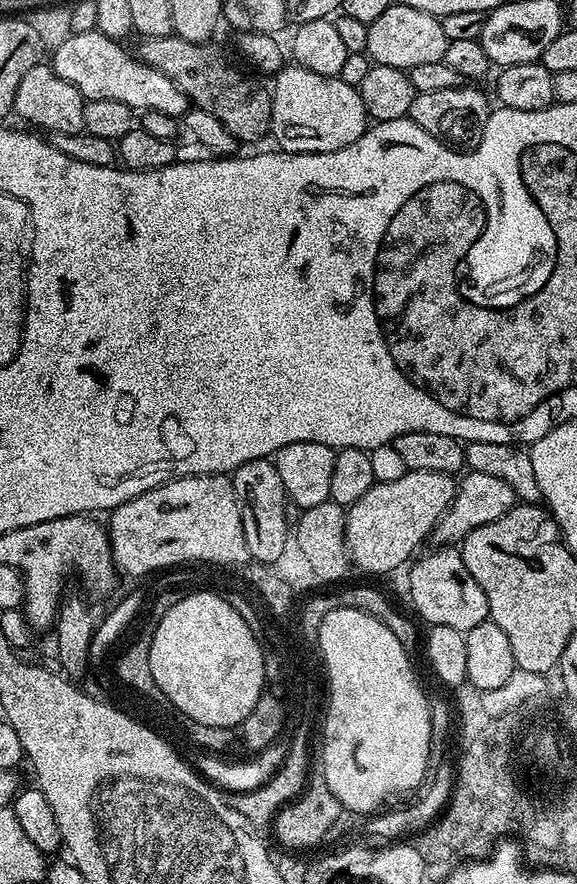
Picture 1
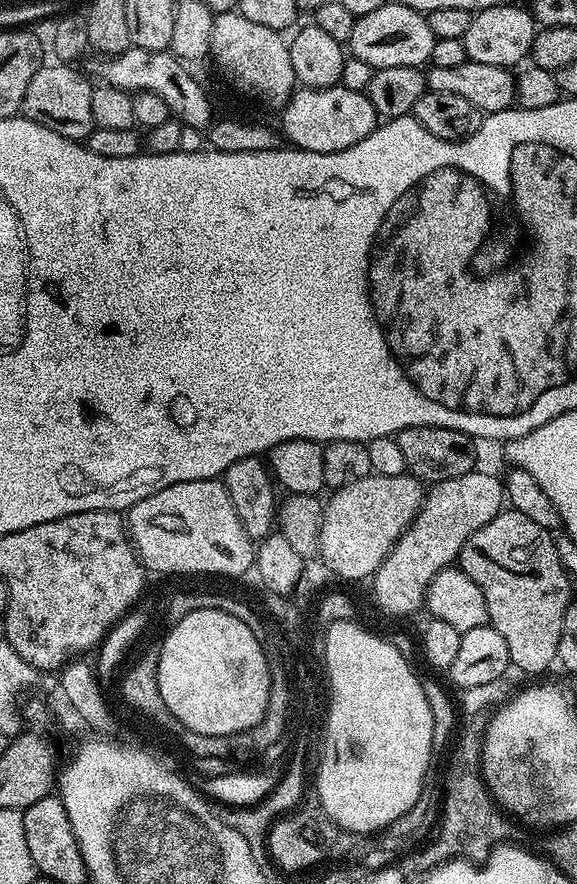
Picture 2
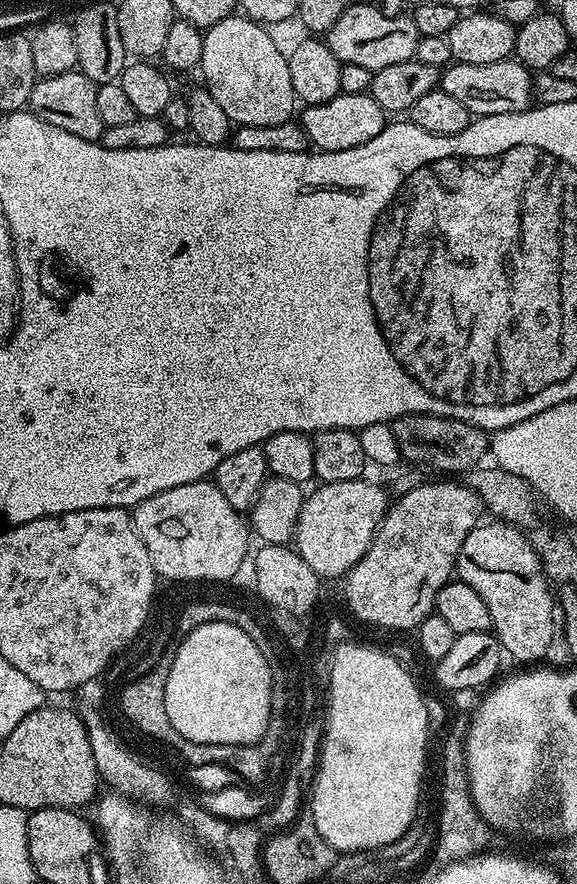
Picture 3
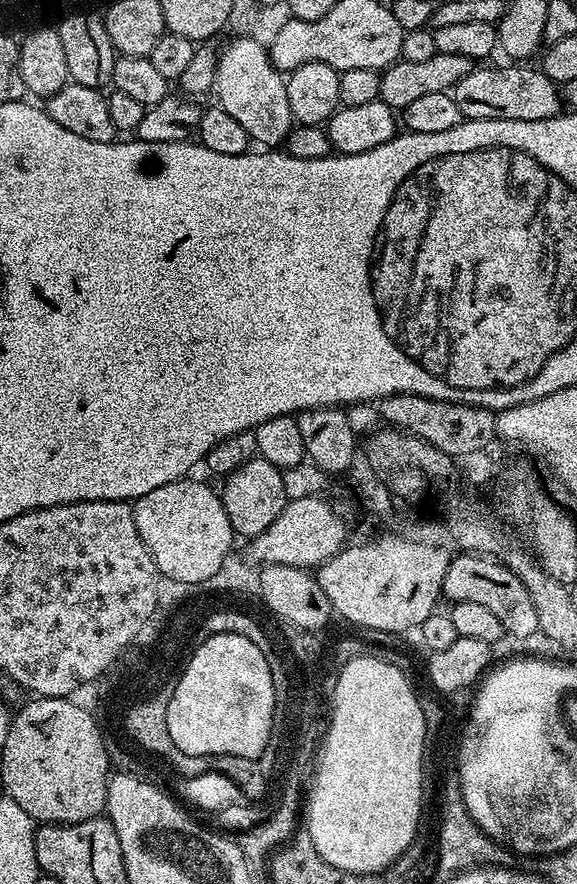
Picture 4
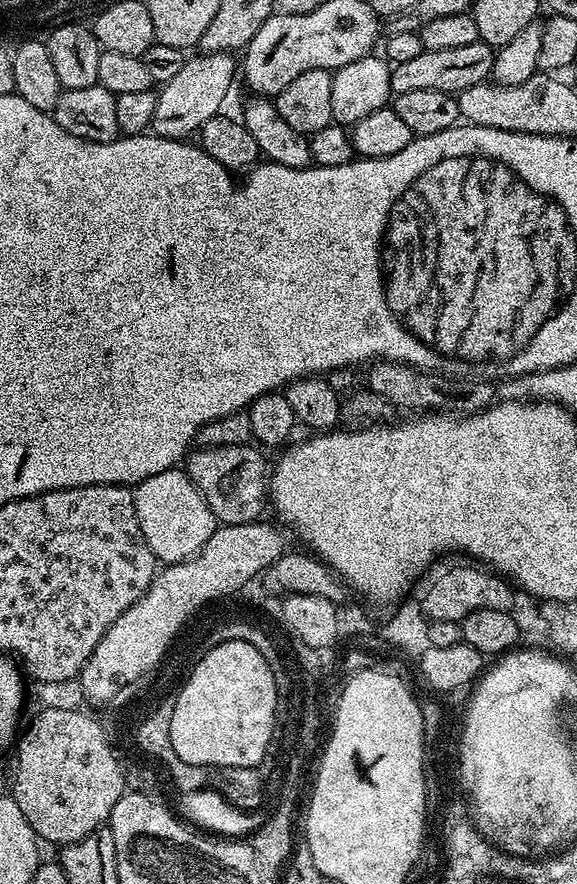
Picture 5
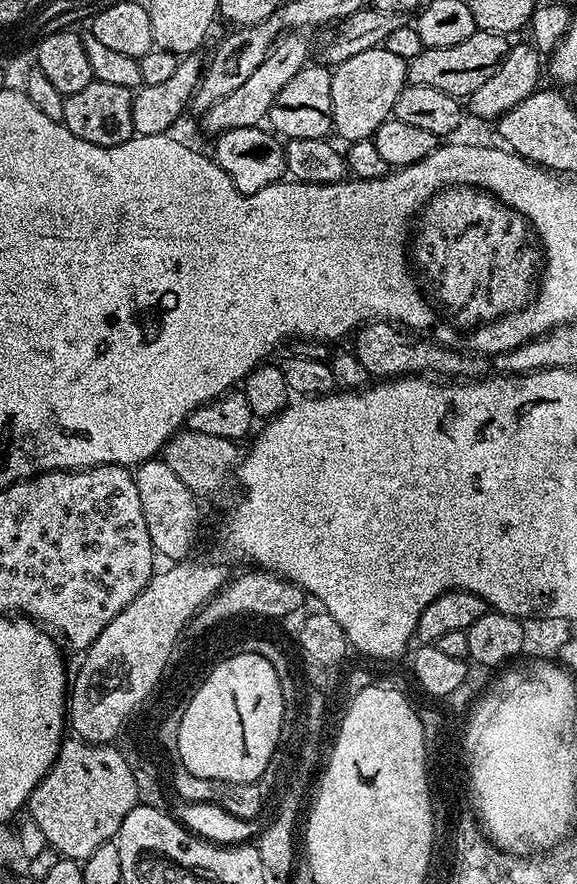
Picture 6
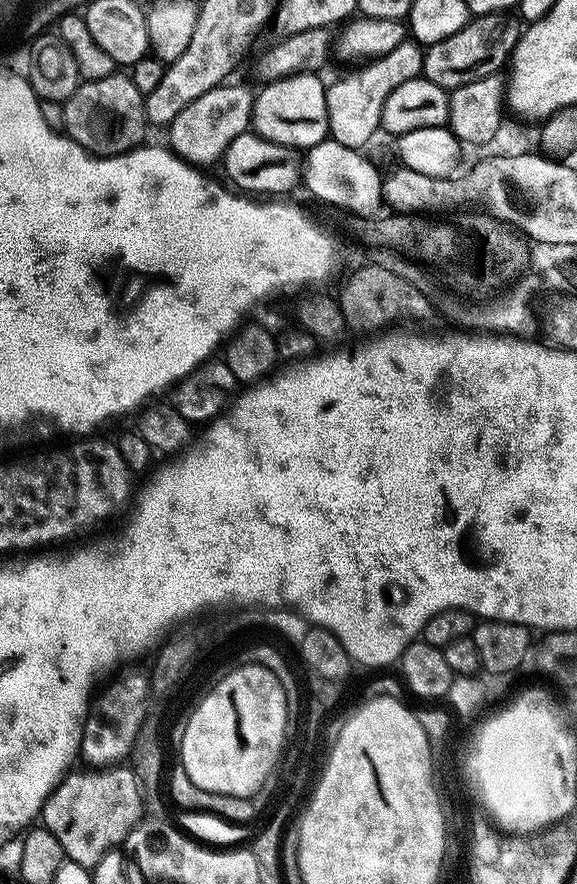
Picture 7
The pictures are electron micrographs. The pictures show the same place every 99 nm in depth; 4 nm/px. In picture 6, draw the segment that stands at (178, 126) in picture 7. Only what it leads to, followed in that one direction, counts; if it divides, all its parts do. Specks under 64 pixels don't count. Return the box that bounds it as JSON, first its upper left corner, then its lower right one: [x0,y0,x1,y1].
[200,34,309,134]

